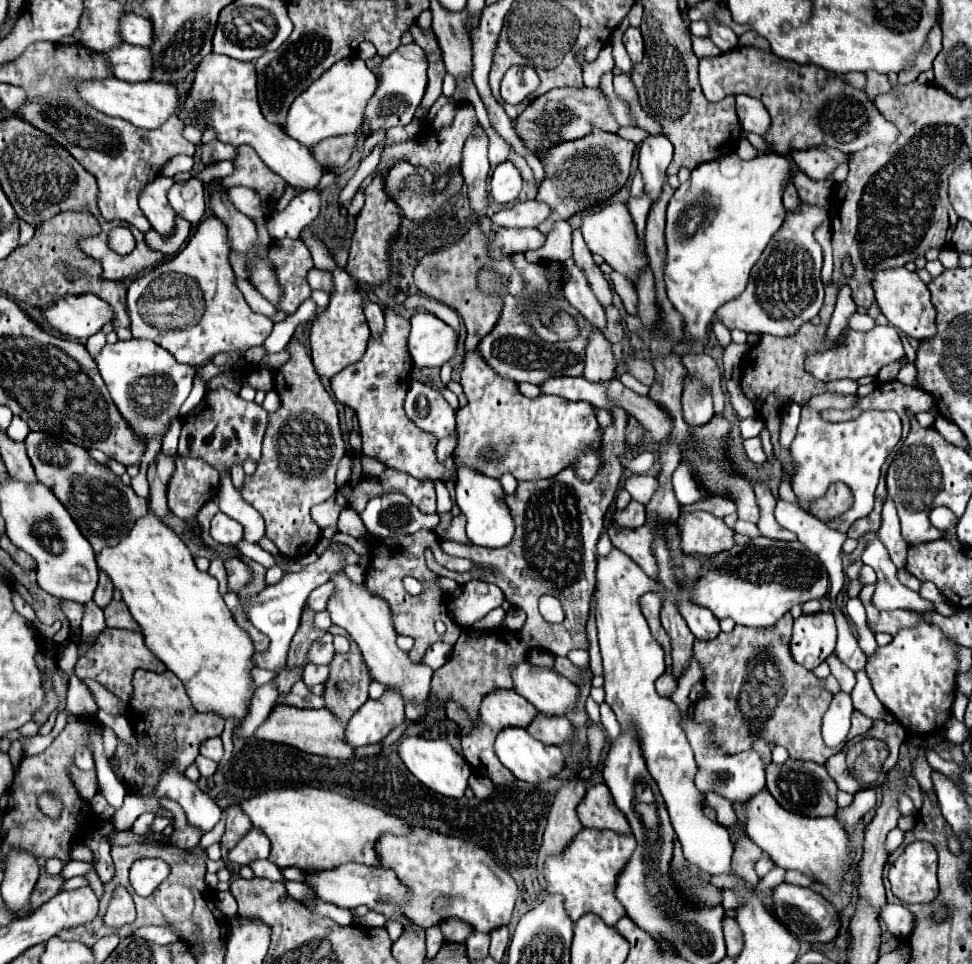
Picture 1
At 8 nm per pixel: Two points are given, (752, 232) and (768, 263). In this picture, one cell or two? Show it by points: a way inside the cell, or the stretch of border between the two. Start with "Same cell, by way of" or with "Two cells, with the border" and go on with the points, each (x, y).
Two cells, with the border (762, 255), (770, 239), (773, 239), (773, 236), (780, 230), (782, 223), (784, 223), (787, 210)

